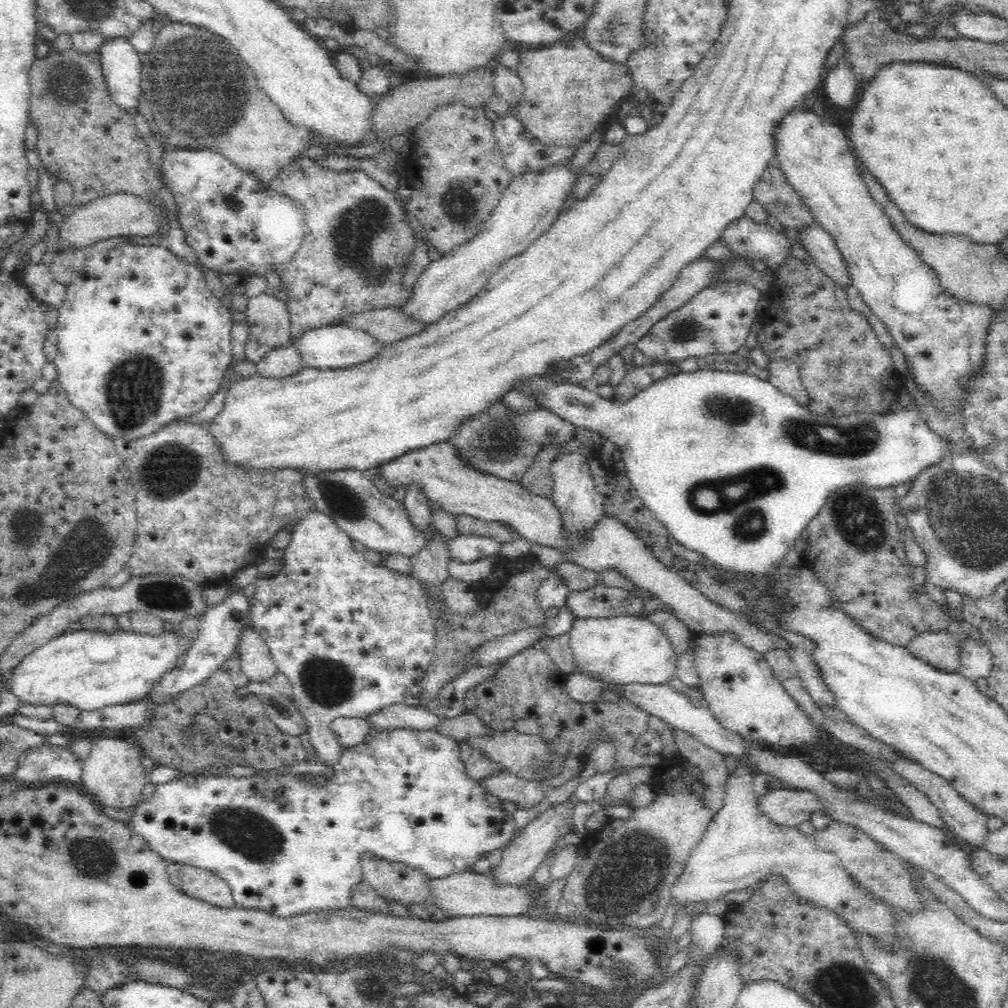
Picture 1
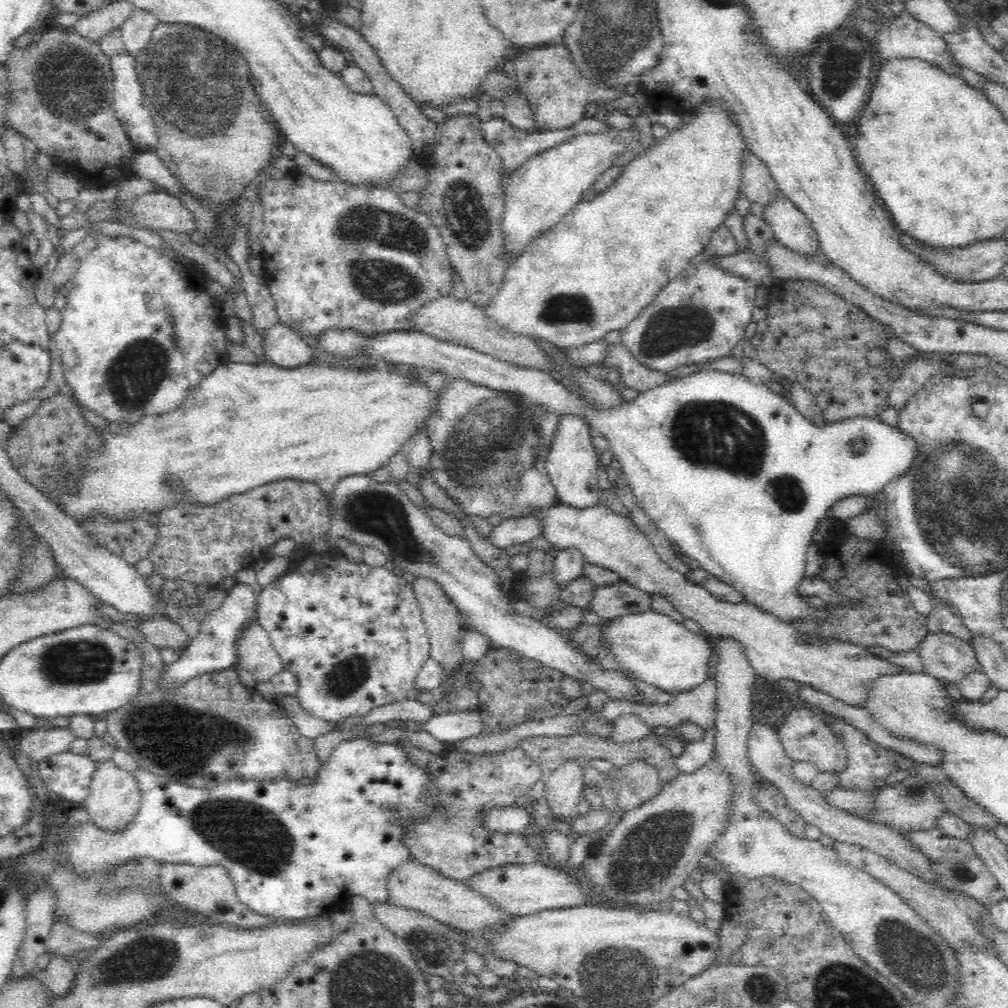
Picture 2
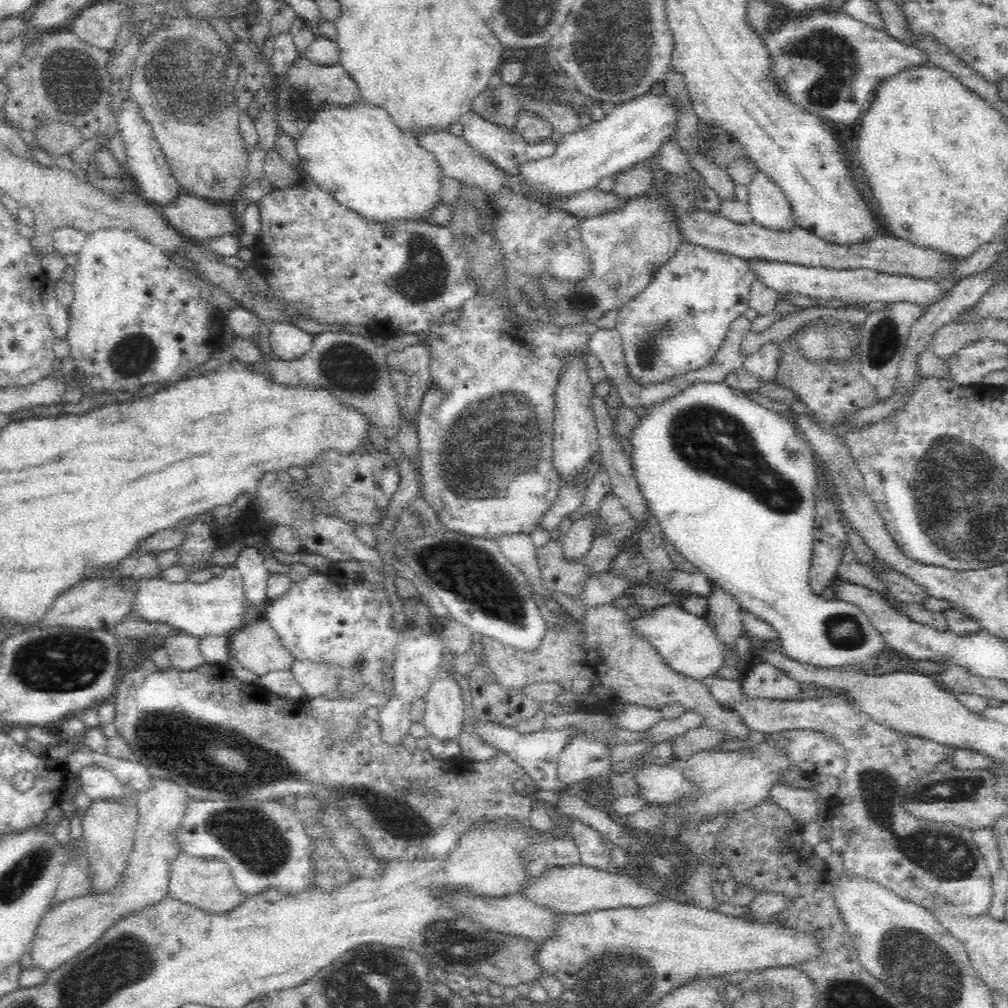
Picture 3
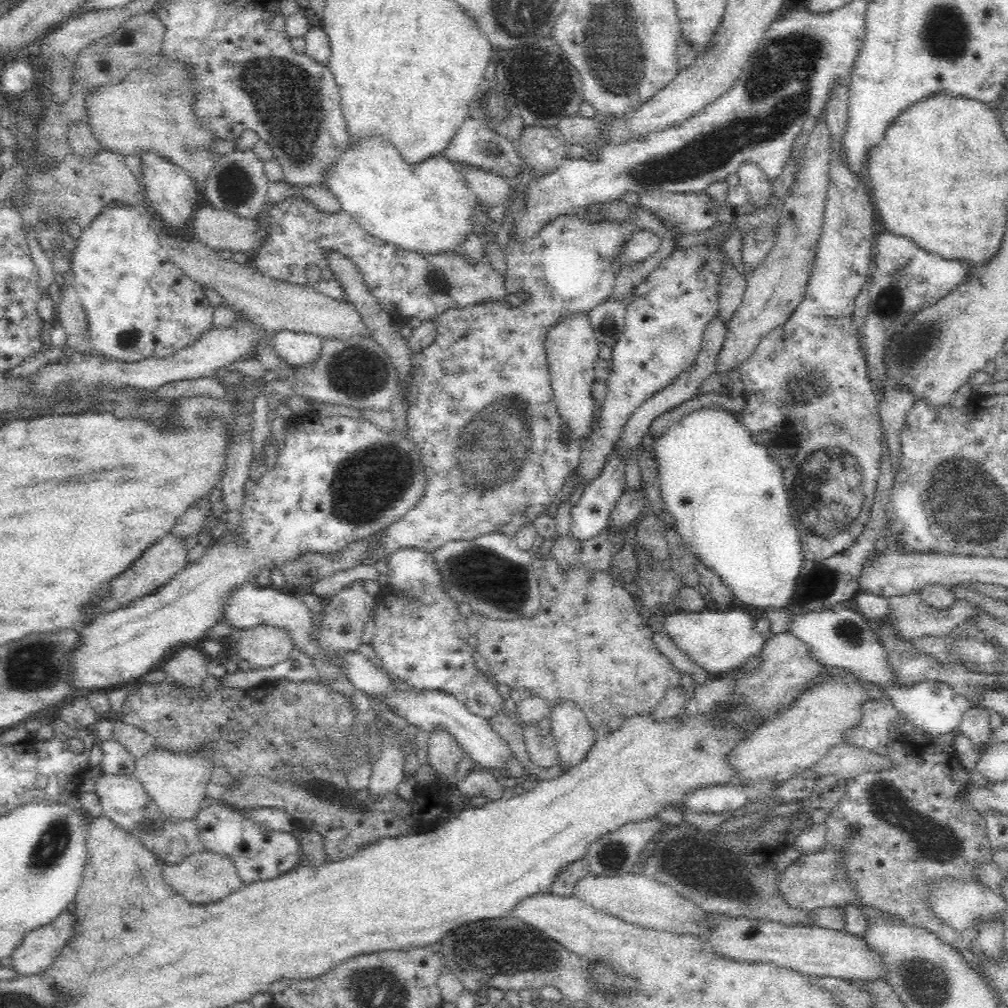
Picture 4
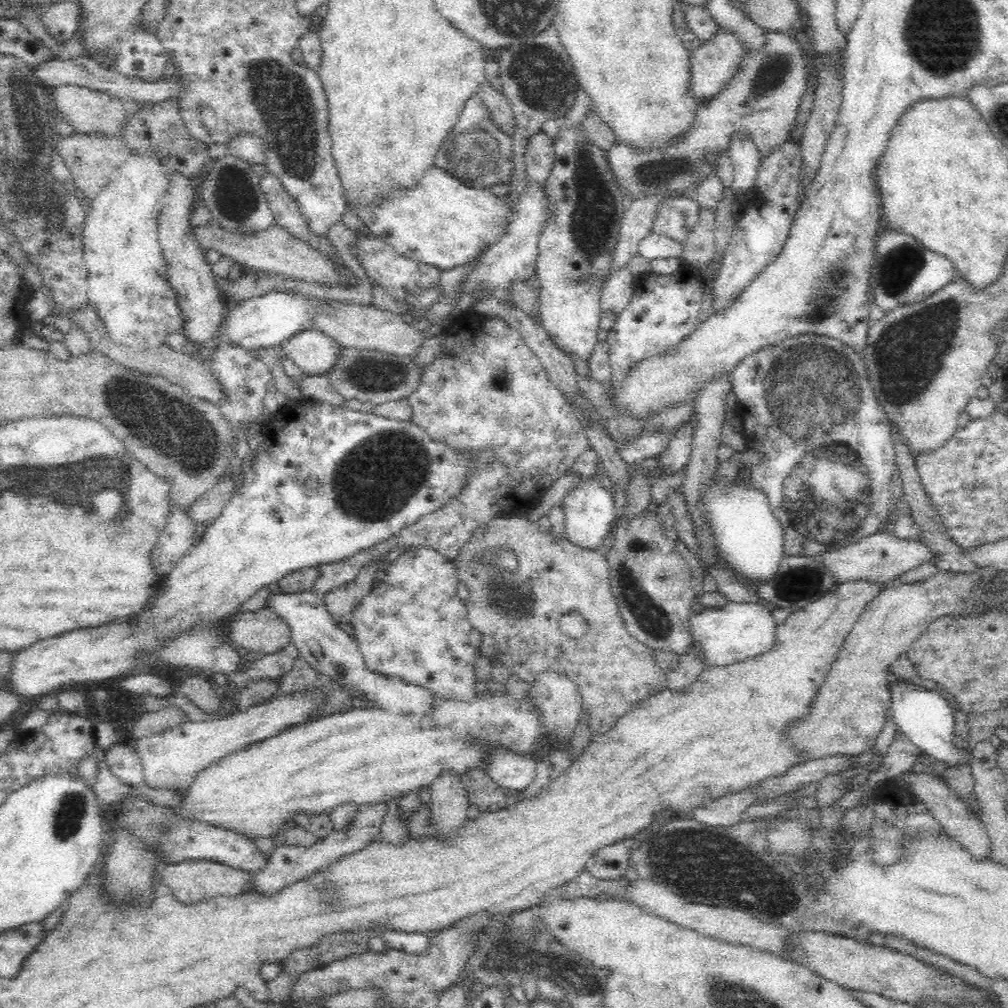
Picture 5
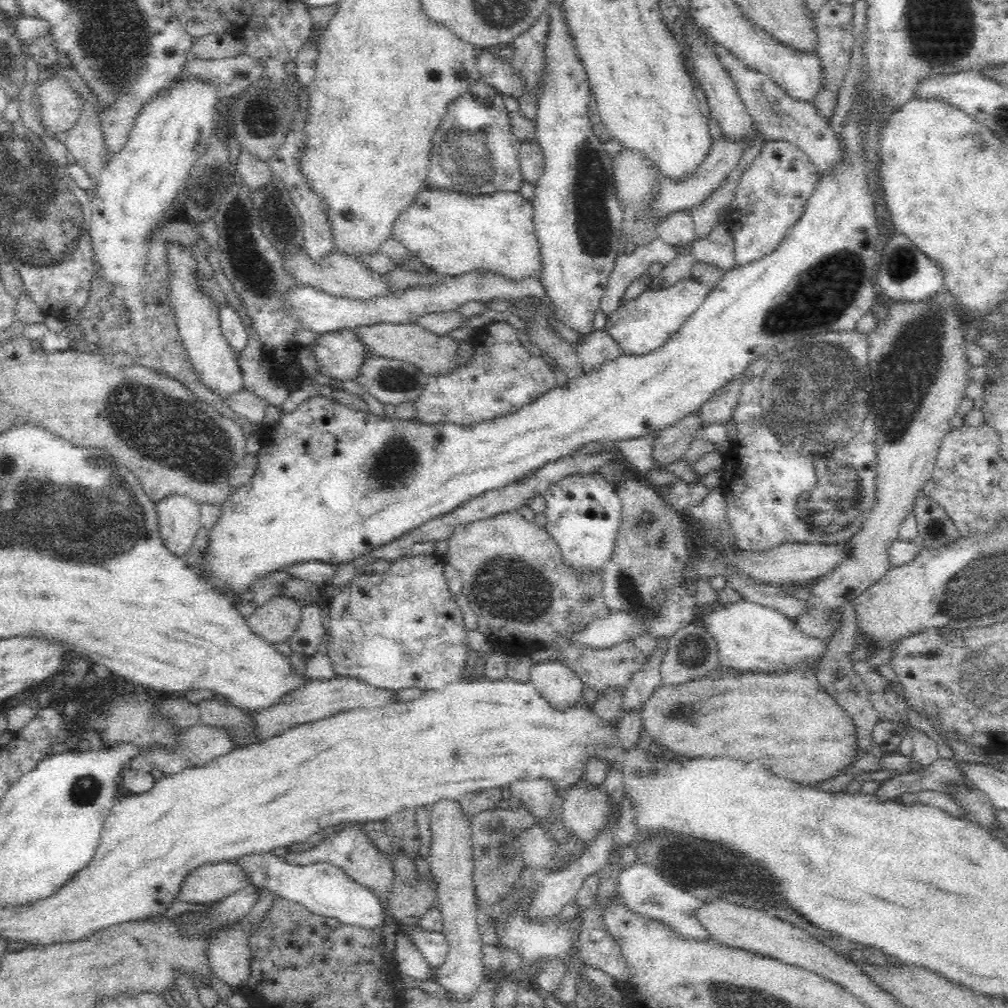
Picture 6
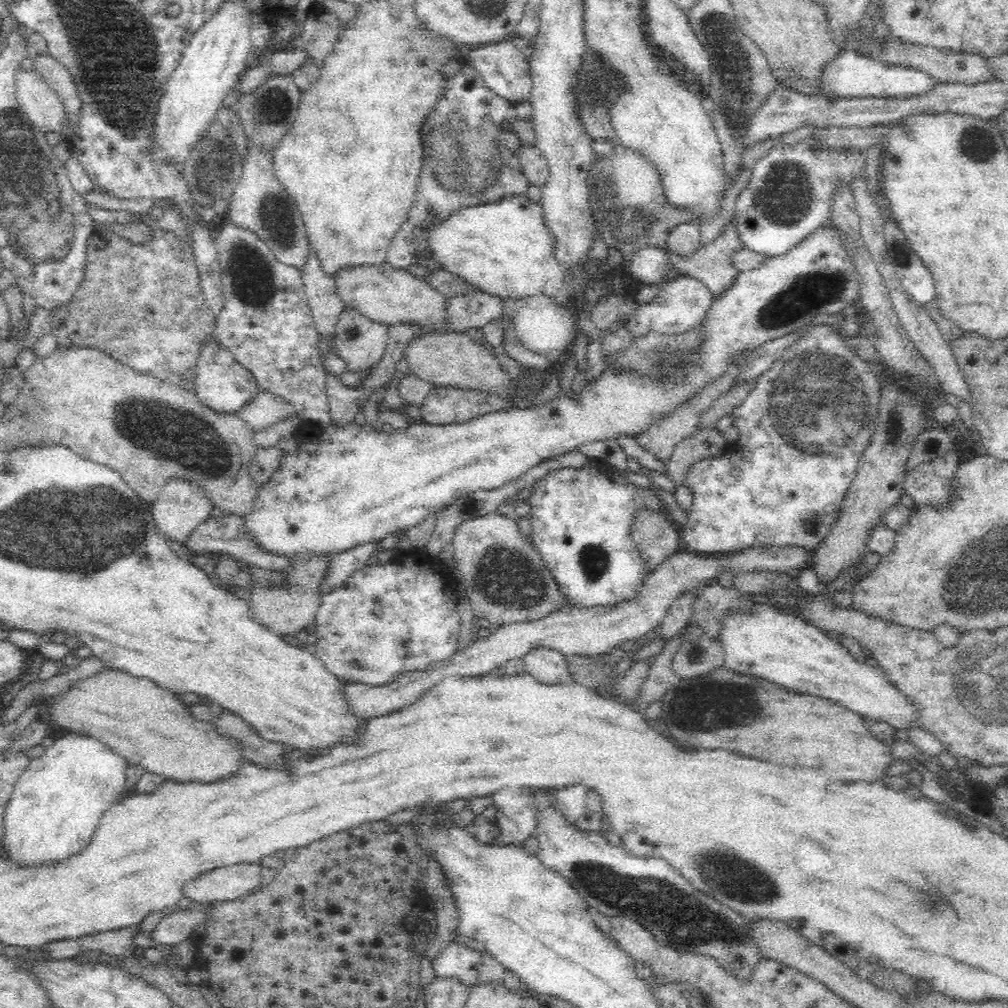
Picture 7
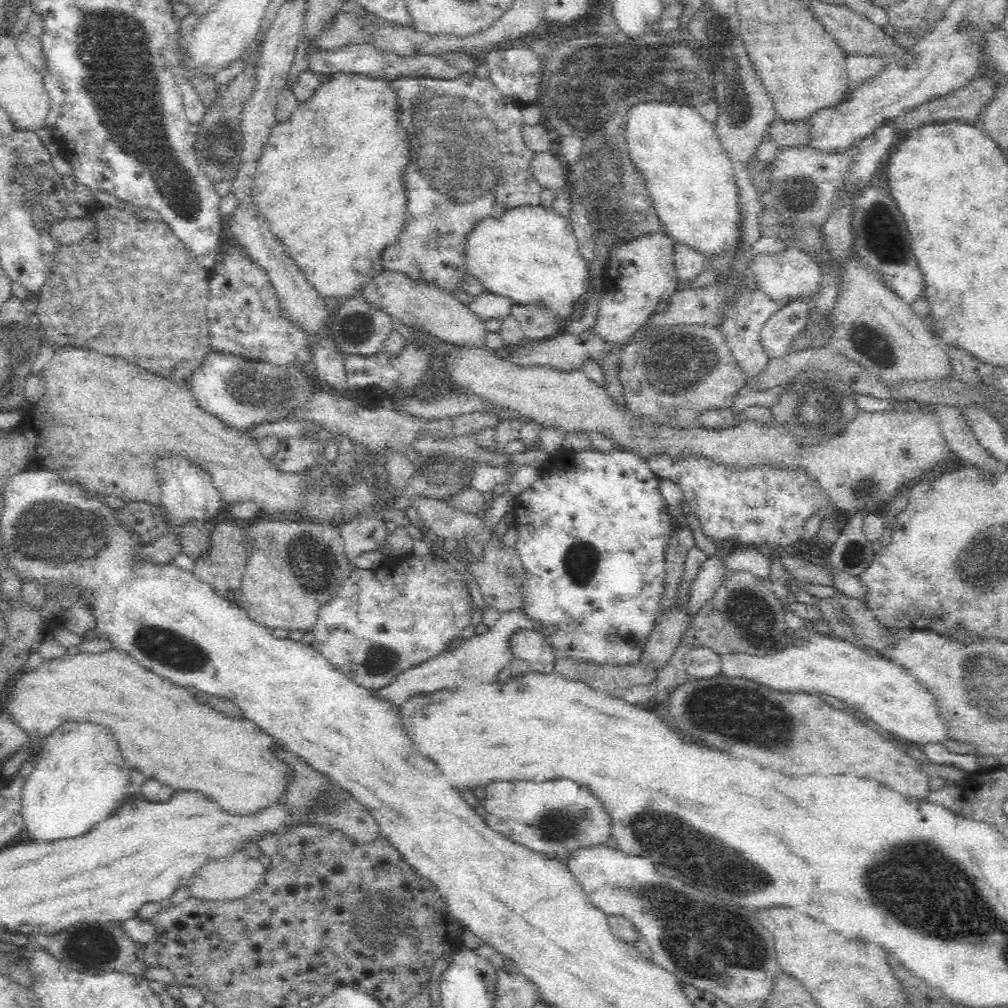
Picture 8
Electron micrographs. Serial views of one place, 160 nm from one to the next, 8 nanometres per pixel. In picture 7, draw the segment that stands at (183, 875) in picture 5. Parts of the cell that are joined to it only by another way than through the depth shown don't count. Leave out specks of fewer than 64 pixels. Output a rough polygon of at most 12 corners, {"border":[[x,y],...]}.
{"border":[[258,862],[222,866],[188,880],[197,903],[229,901],[261,887]]}

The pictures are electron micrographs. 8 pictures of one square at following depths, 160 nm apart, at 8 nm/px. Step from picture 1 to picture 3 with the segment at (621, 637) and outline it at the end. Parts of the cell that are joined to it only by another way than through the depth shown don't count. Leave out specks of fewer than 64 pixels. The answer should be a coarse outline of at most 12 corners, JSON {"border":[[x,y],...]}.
{"border":[[677,604],[634,618],[670,667],[696,680],[735,650]]}

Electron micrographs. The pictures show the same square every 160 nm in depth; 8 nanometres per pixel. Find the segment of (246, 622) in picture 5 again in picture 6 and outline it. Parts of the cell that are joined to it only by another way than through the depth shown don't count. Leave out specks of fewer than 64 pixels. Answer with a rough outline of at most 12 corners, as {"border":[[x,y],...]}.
{"border":[[273,595],[248,616],[254,631],[286,642],[303,618],[304,605]]}

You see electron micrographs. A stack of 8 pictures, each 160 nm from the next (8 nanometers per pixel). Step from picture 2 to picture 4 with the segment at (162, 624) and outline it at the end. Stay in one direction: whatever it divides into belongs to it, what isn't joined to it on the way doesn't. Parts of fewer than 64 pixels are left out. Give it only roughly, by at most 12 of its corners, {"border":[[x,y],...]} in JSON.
{"border":[[191,647],[163,666],[179,686],[204,686],[208,658]]}

